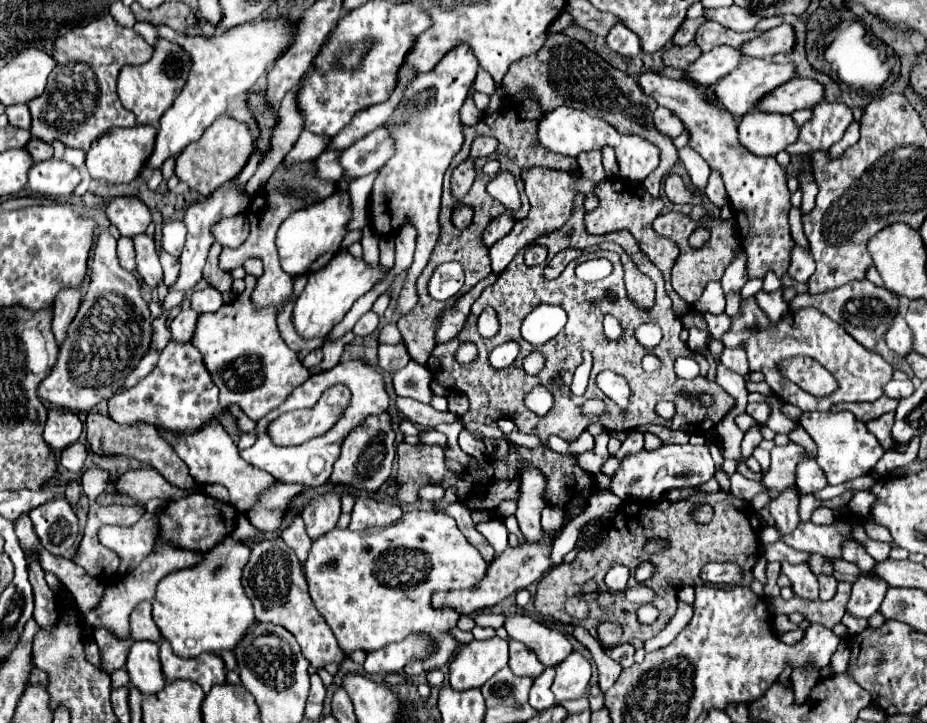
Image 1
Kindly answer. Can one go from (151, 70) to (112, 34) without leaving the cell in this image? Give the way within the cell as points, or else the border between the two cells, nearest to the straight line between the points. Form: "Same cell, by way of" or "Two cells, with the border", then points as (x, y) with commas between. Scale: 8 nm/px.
Two cells, with the border (137, 124), (135, 114), (128, 111), (119, 100), (116, 91), (117, 80), (121, 68), (125, 64), (144, 64), (147, 60), (150, 60), (153, 47)

